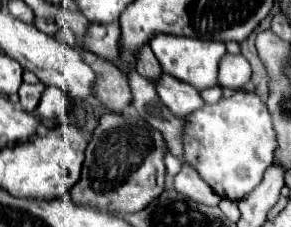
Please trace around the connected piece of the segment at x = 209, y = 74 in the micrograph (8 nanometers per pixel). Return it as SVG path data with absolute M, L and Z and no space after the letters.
M155 34L151 38L149 46L155 52L163 72L175 76L177 80L183 80L183 82L191 84L197 90L205 90L205 88L217 86L219 60L227 52L223 42L199 40L199 38L187 38L187 36L173 36L173 34Z

